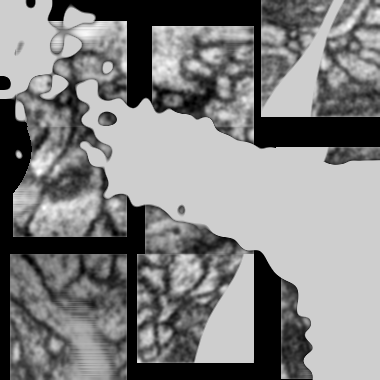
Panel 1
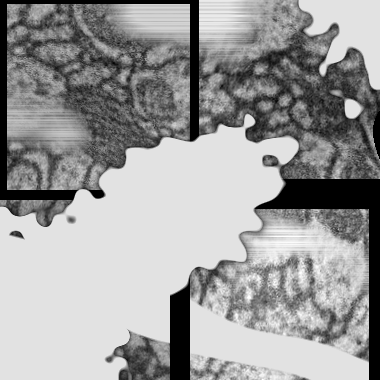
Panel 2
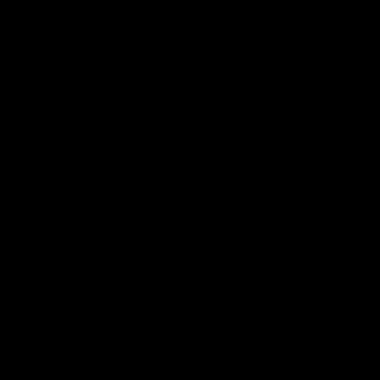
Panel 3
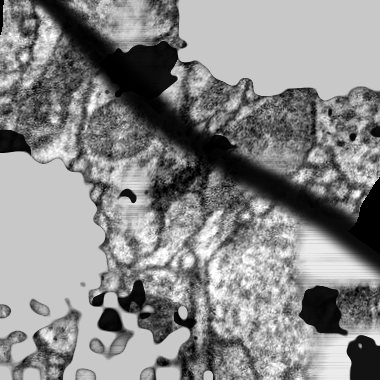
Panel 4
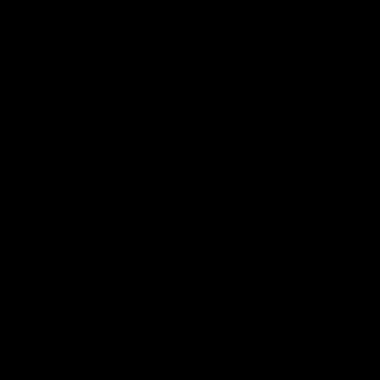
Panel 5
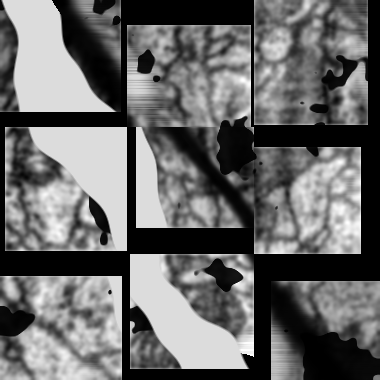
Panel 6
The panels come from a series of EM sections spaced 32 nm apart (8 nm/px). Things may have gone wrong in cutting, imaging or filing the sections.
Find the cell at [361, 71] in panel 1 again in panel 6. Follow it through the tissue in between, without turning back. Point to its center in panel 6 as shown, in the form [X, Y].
[278, 44]

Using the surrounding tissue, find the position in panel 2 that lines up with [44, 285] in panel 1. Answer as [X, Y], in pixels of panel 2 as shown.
[349, 316]

